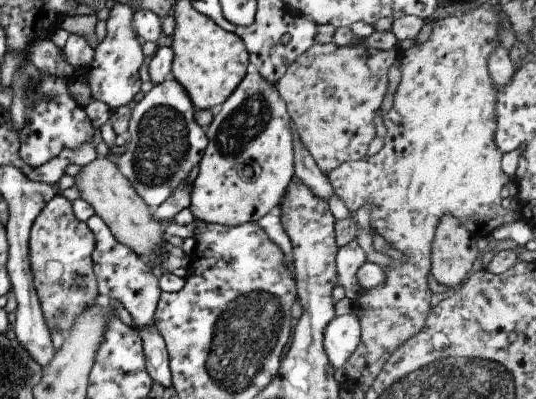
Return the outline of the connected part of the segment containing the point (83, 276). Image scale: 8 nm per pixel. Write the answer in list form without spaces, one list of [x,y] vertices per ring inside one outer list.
[[[54,194],[34,219],[29,230],[27,247],[33,287],[40,301],[45,325],[48,329],[60,330],[62,337],[67,337],[75,317],[86,306],[101,301],[91,269],[95,236],[84,222],[73,217],[71,203],[63,196]]]

